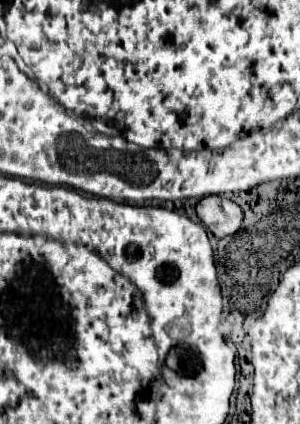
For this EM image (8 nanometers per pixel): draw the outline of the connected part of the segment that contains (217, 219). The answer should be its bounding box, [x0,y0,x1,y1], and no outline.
[197,195,243,239]

